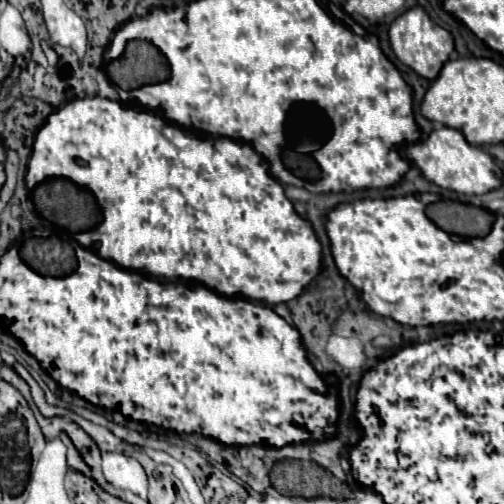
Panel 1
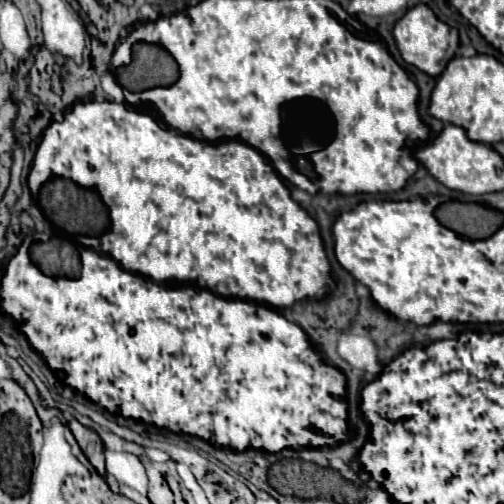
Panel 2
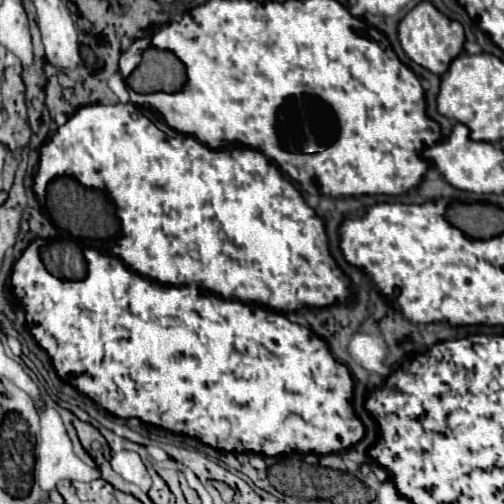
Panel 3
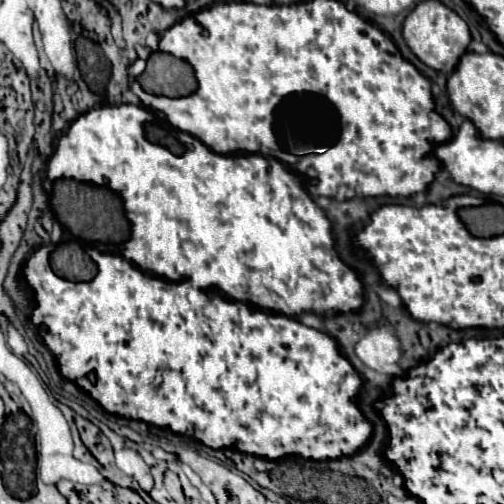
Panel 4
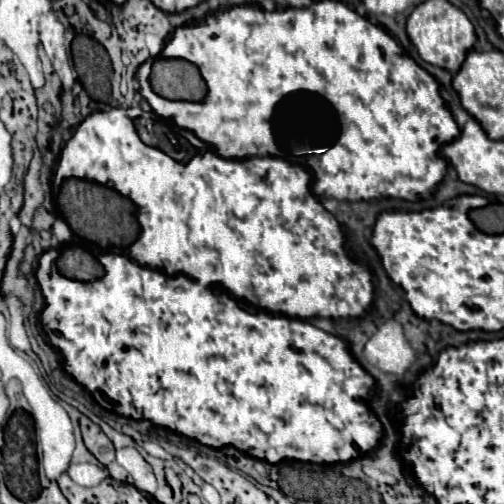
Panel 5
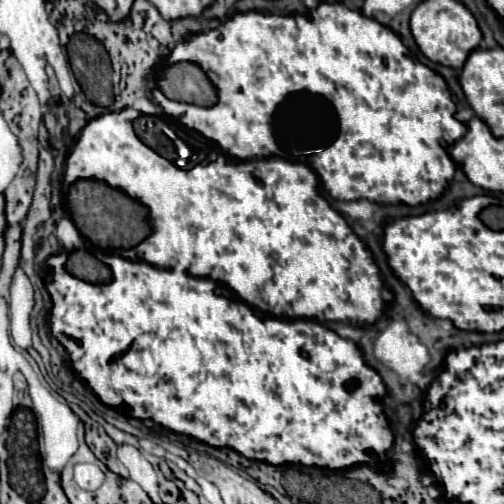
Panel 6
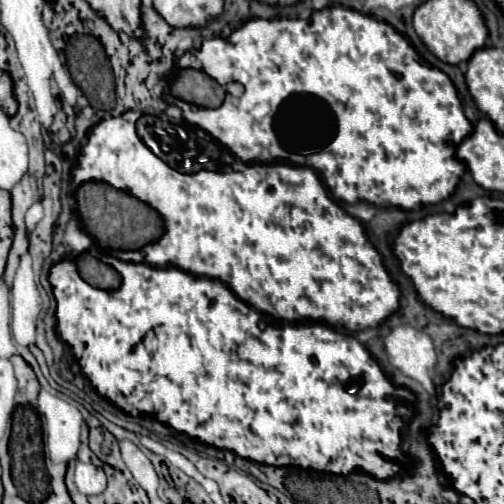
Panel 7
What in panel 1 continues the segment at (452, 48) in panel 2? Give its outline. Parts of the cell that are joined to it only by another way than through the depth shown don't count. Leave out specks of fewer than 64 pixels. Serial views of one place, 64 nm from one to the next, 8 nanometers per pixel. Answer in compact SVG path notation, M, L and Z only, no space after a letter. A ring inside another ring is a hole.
M414 6L414 8L406 10L404 14L400 14L392 22L388 36L390 36L390 46L396 54L396 58L402 64L406 64L408 68L412 68L416 74L420 74L422 78L428 78L428 80L434 80L438 76L442 64L448 60L450 52L454 50L452 36L444 28L436 26L420 6ZM416 52L418 52L418 58L416 58Z

